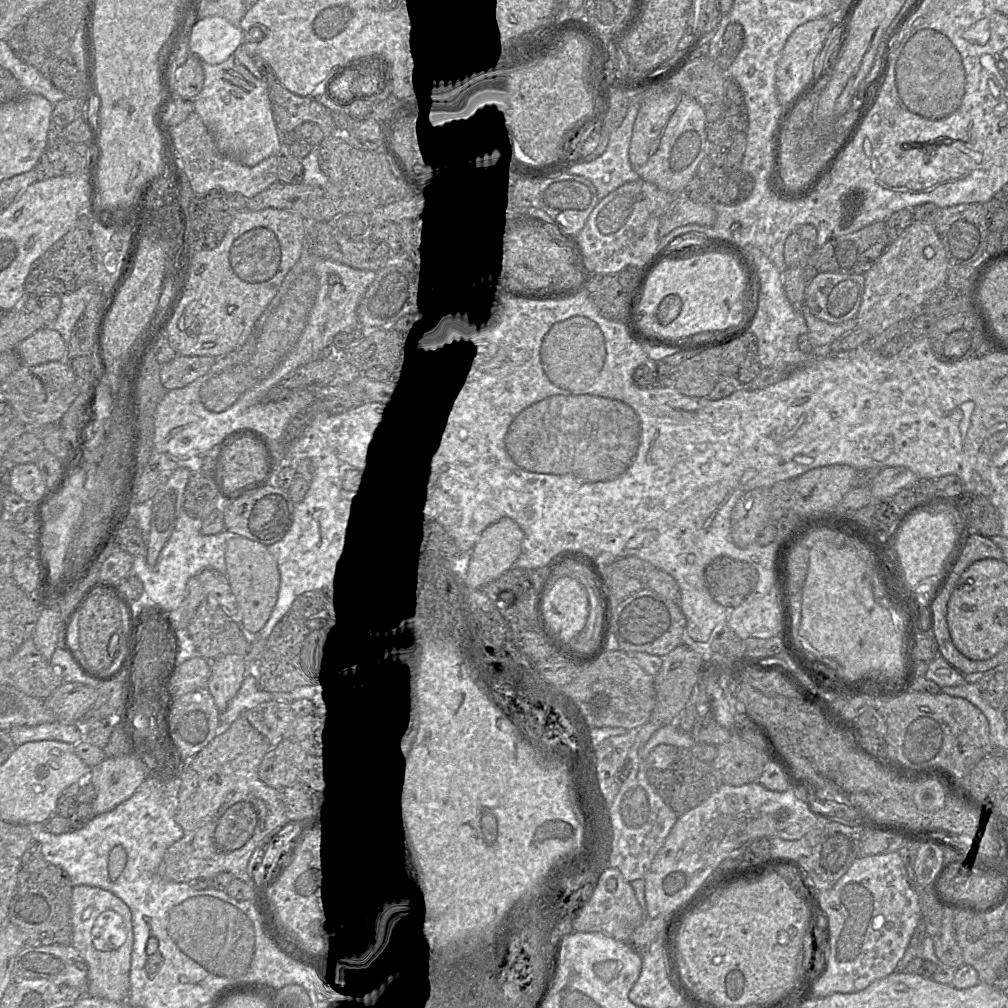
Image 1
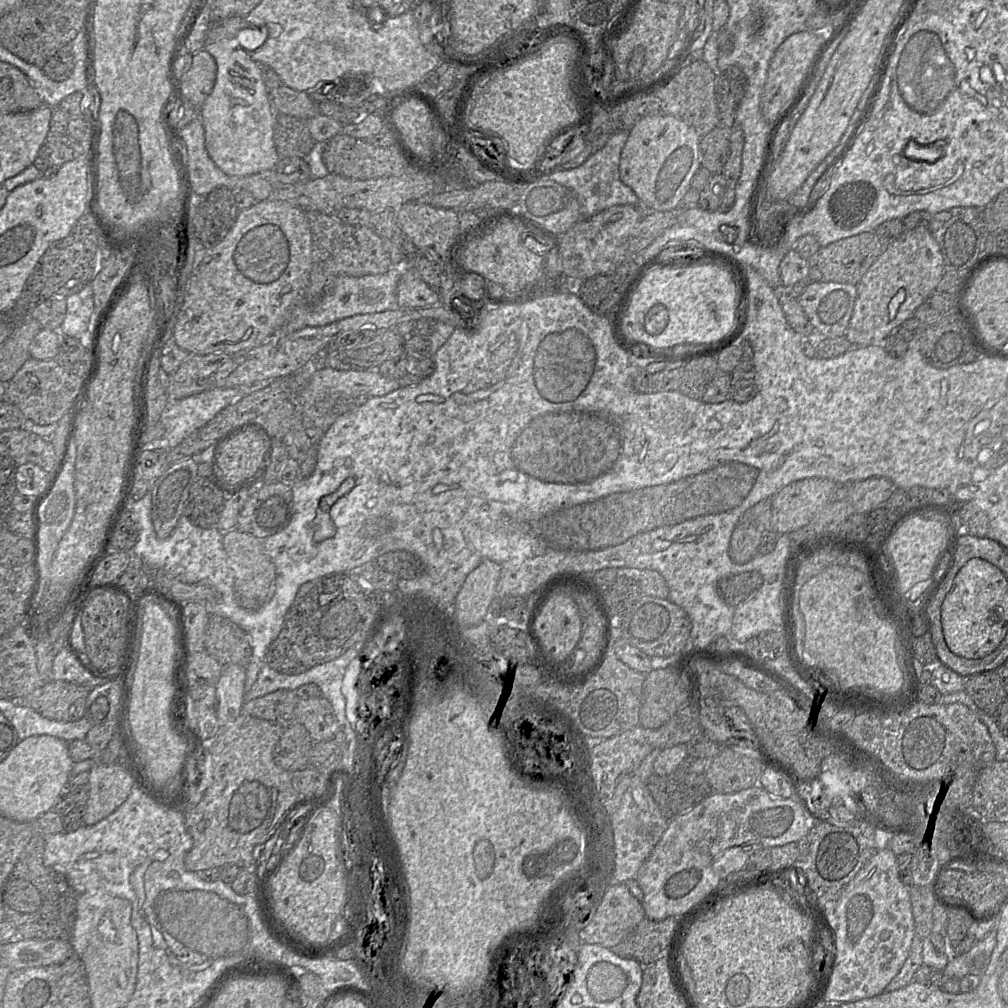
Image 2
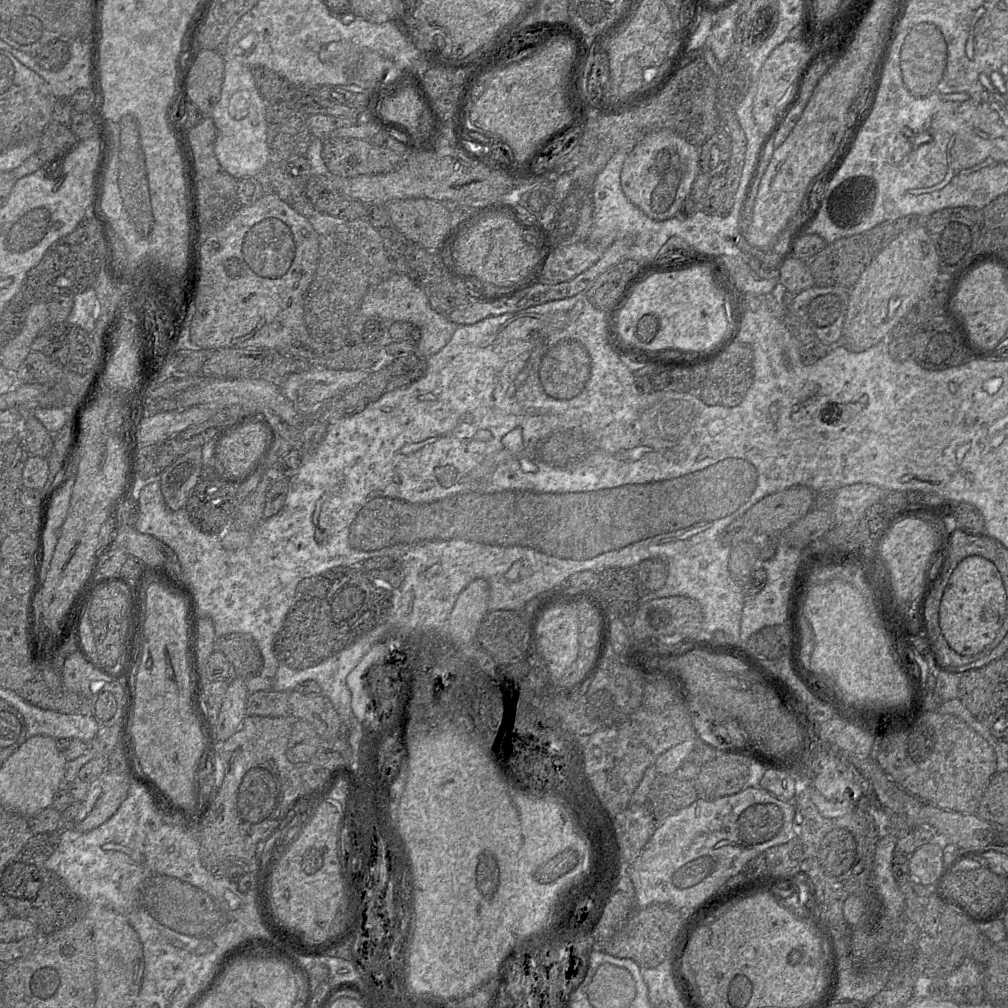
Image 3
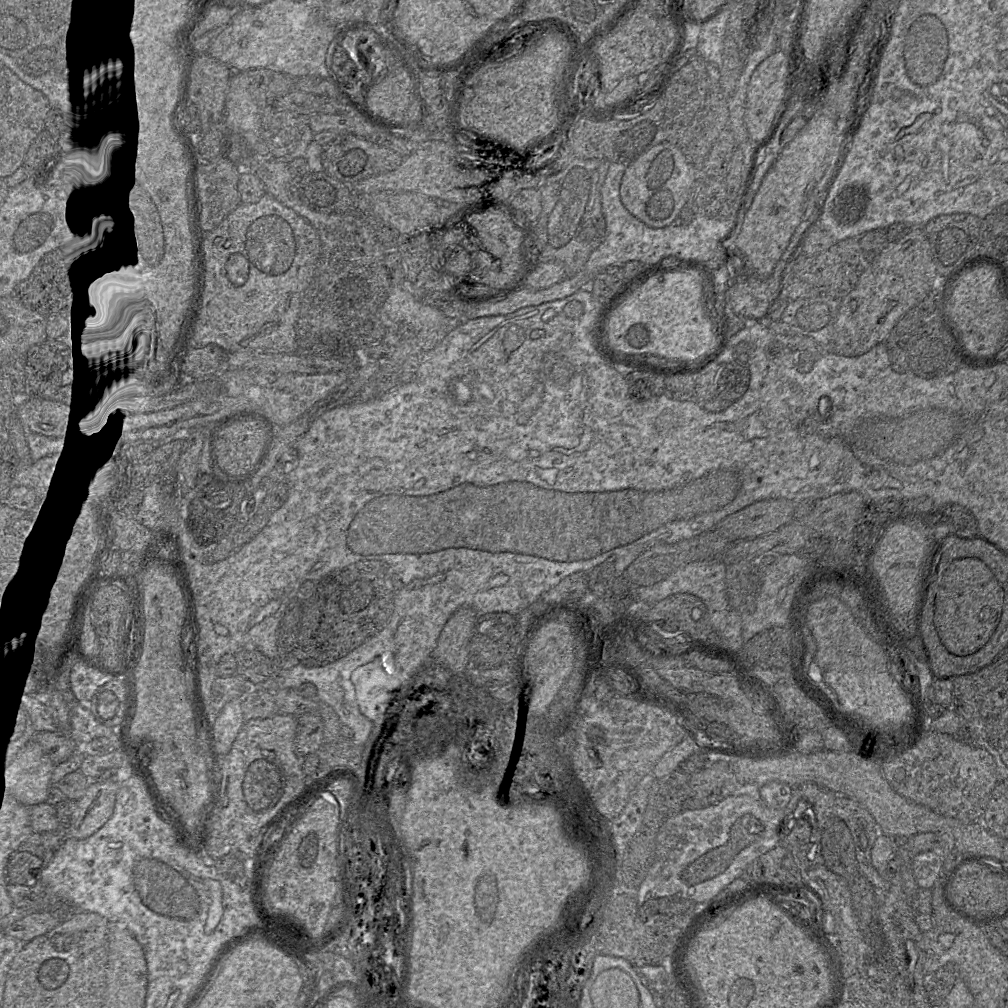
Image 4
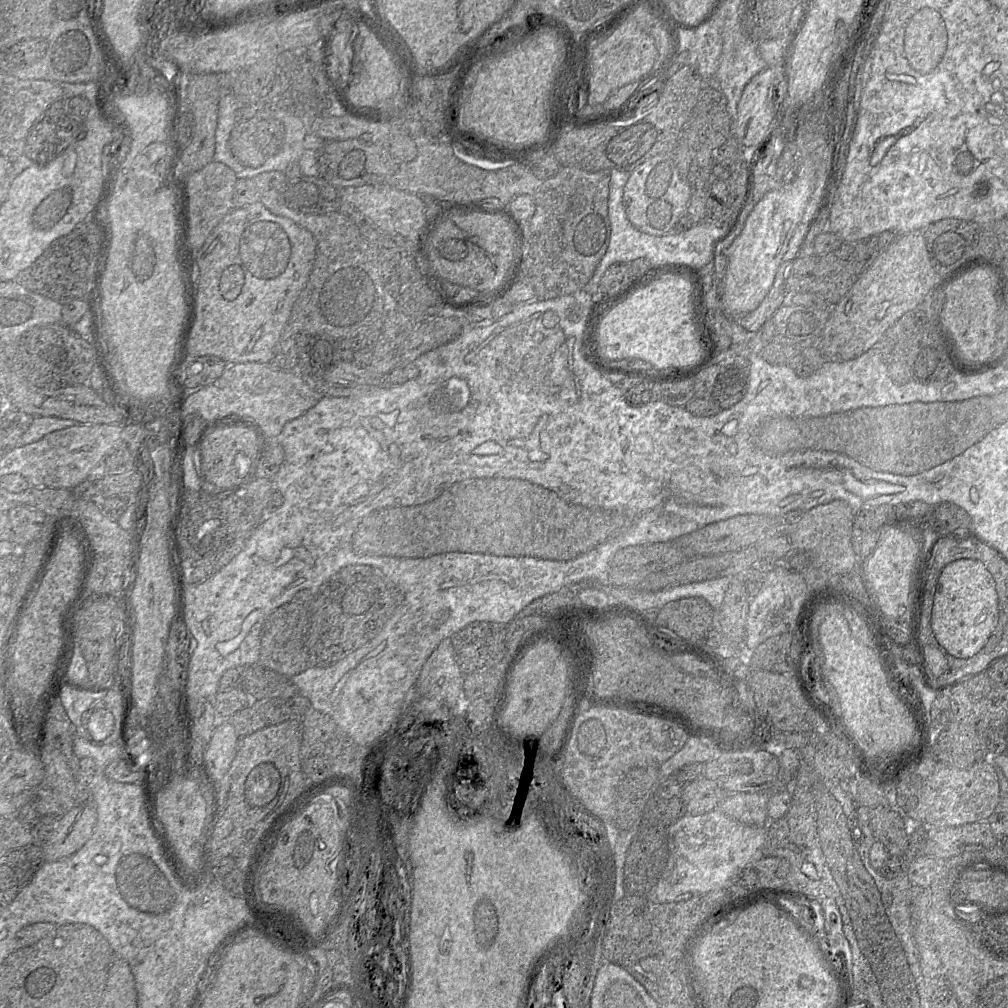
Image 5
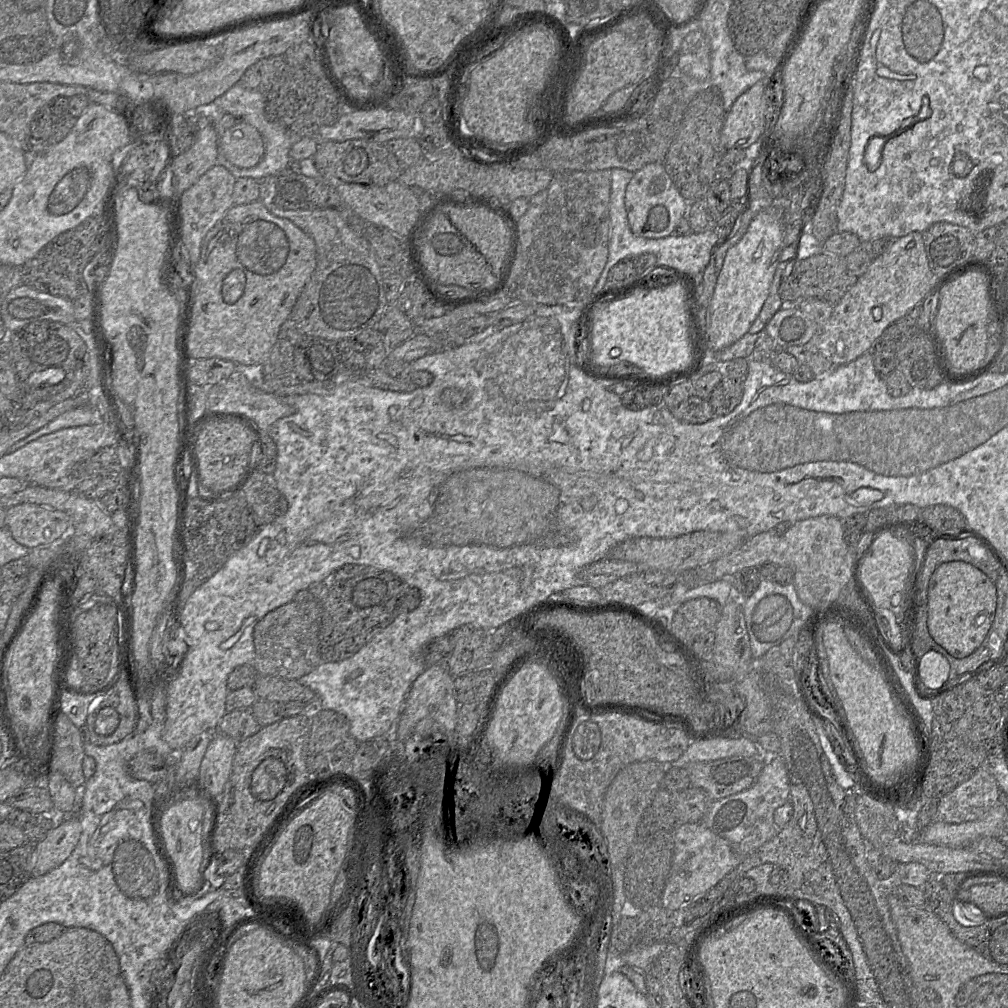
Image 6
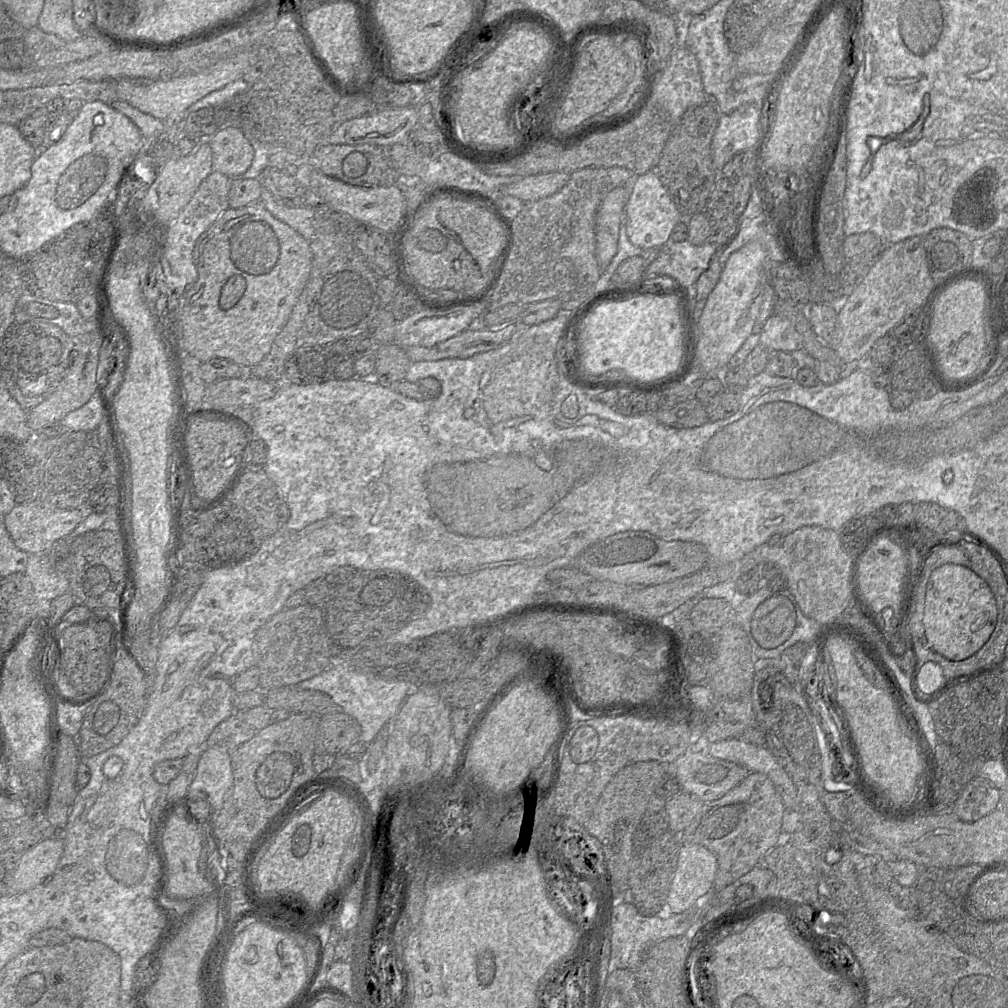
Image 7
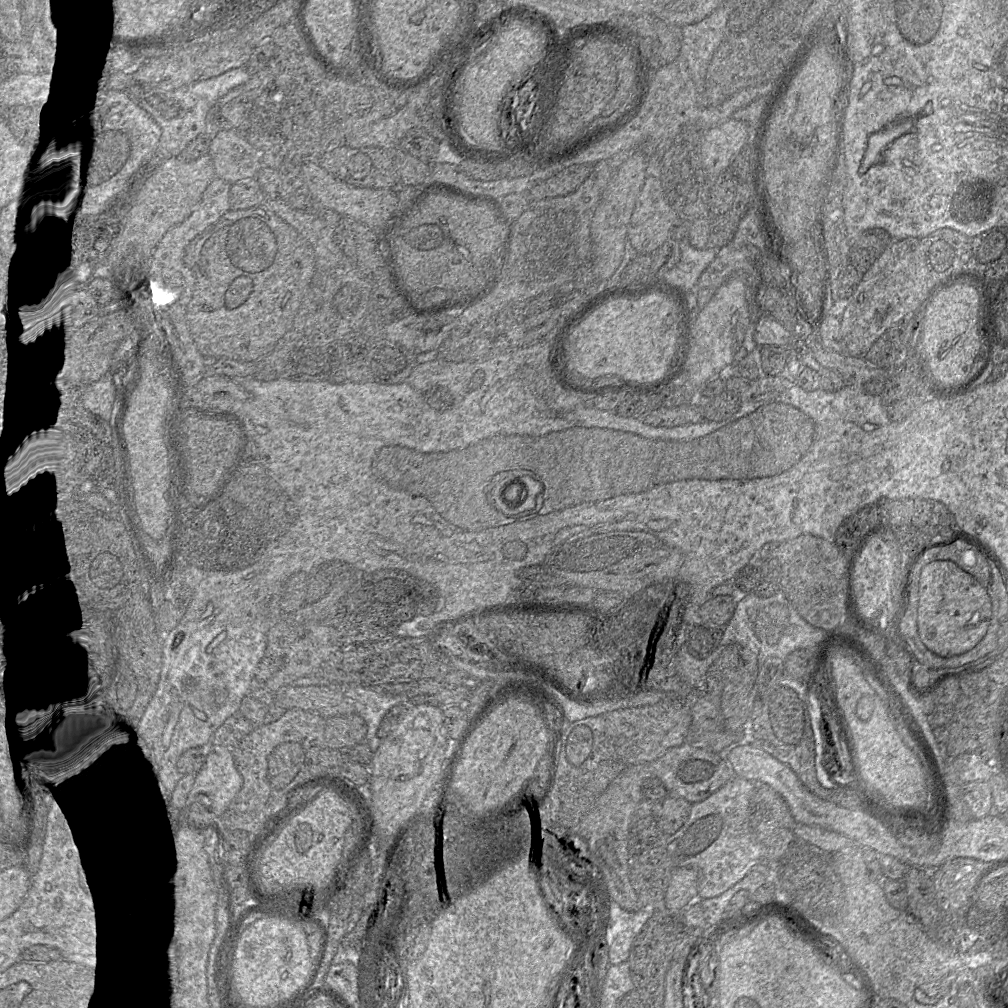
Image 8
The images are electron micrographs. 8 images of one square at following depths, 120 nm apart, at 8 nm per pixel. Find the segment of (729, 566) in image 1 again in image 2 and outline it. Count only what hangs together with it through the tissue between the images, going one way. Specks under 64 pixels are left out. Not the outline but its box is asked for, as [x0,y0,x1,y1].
[717,572,763,607]

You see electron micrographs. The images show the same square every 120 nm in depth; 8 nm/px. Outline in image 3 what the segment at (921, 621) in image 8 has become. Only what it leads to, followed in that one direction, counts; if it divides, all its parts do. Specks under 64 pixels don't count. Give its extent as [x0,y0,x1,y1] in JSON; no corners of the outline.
[939,556,1006,656]

